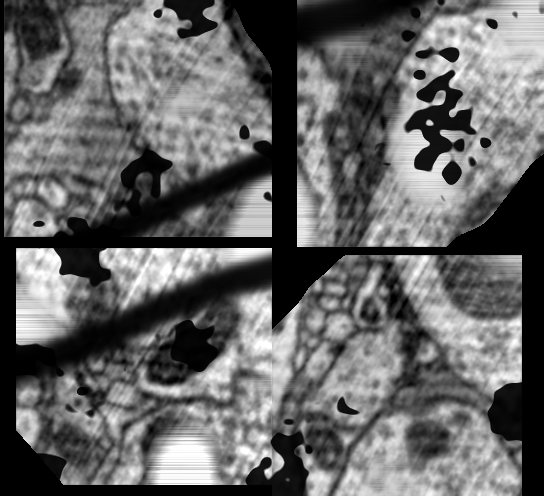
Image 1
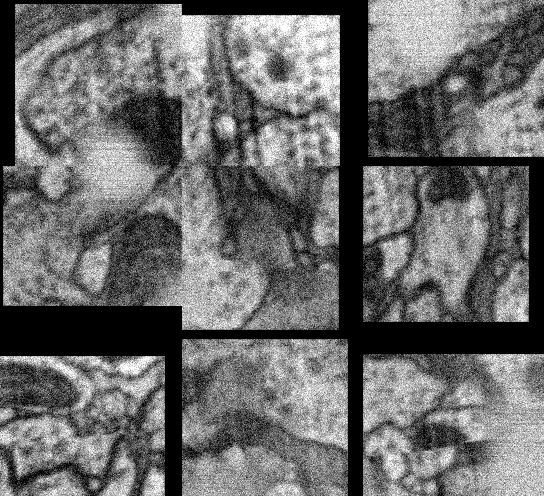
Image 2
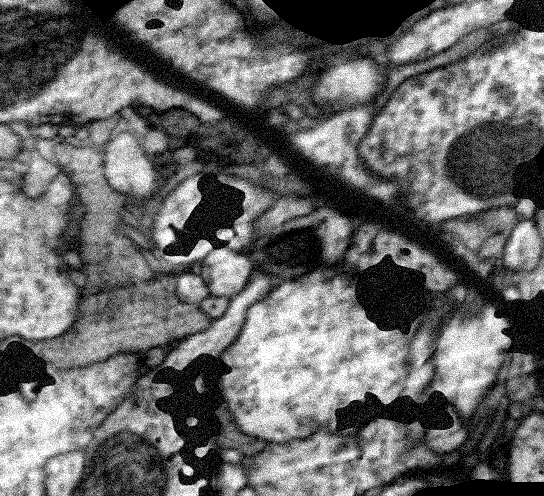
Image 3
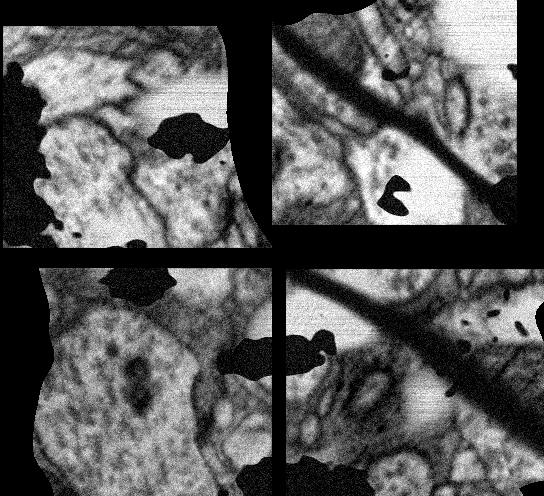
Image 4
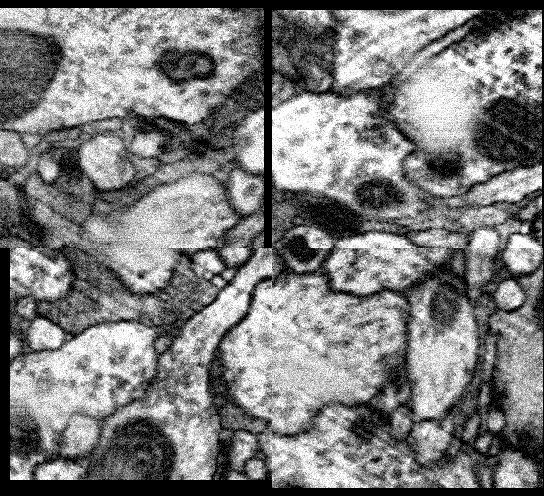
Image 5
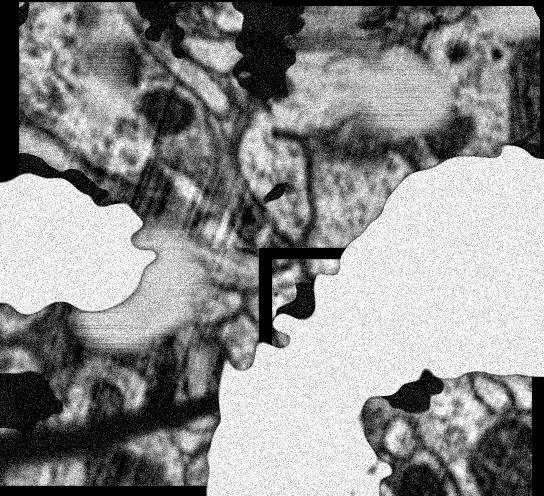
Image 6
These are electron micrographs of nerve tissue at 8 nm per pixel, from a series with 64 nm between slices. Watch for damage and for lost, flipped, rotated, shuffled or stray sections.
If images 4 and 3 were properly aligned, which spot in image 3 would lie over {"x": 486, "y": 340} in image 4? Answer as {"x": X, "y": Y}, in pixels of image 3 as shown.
{"x": 170, "y": 478}

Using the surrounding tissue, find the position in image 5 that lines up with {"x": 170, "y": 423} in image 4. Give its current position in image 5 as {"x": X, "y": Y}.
{"x": 147, "y": 91}

